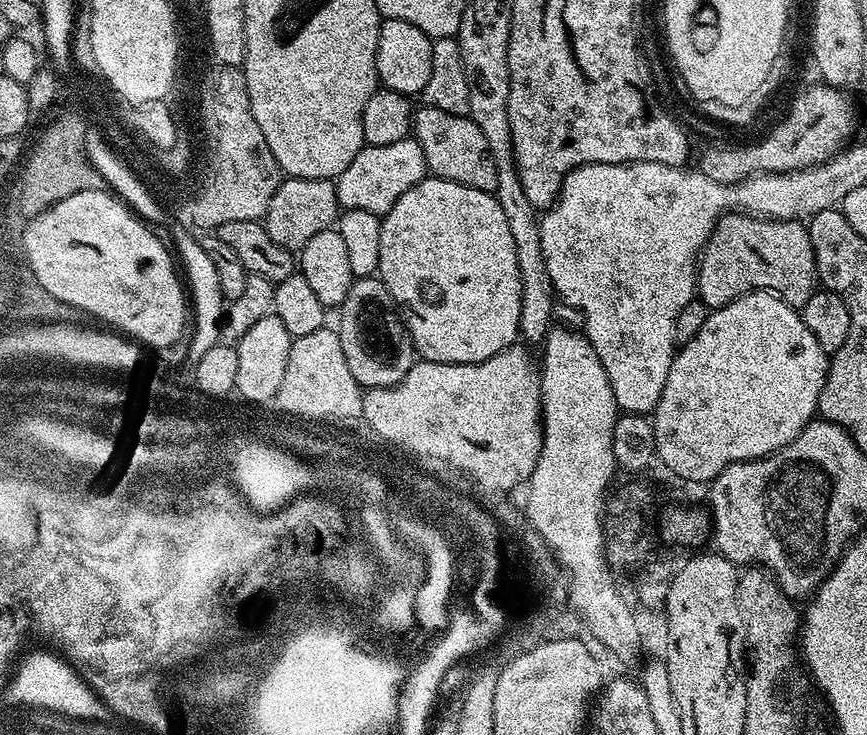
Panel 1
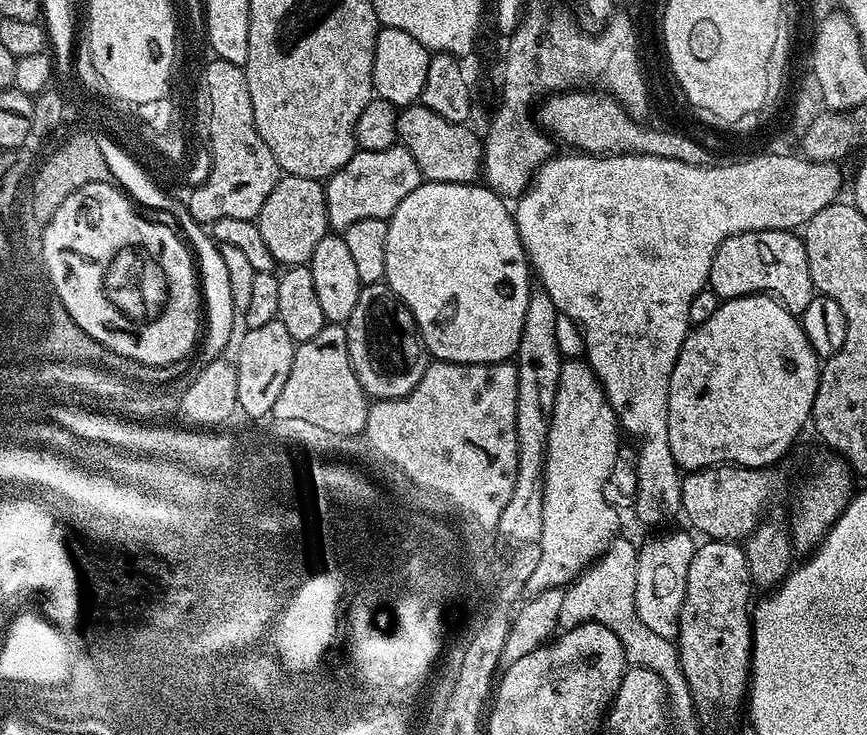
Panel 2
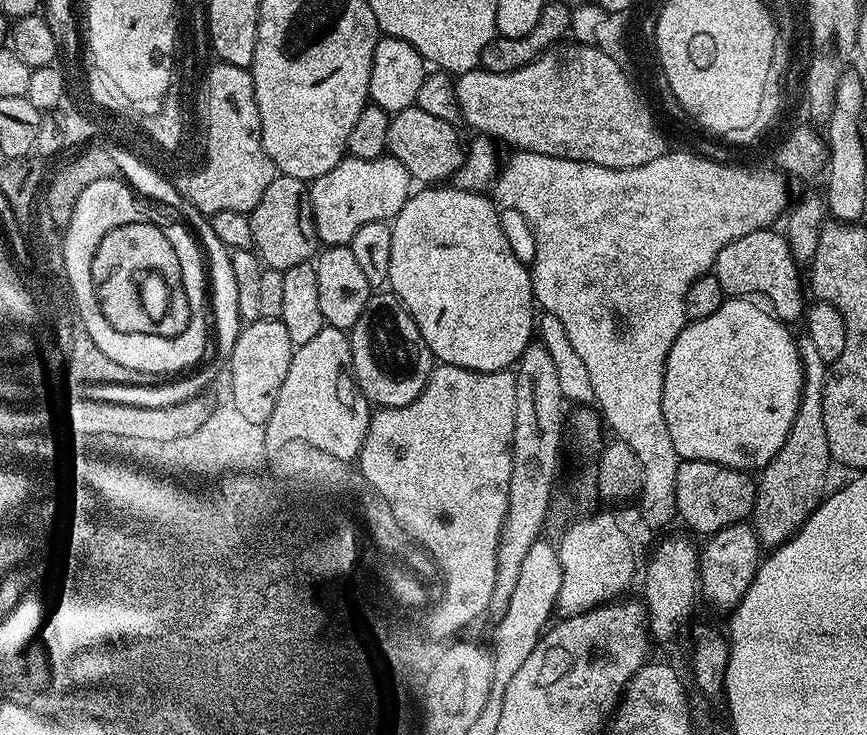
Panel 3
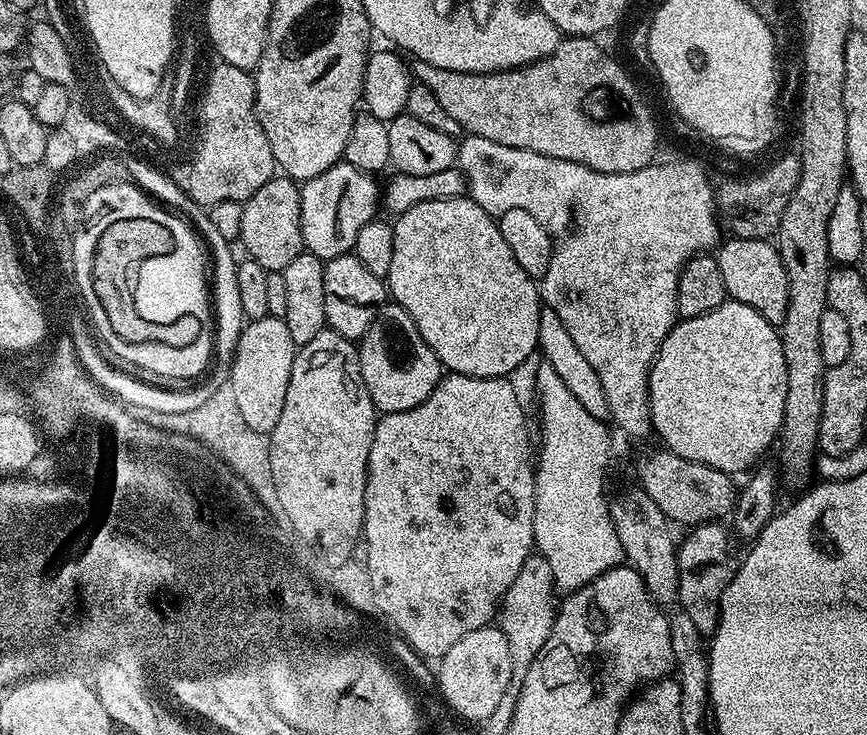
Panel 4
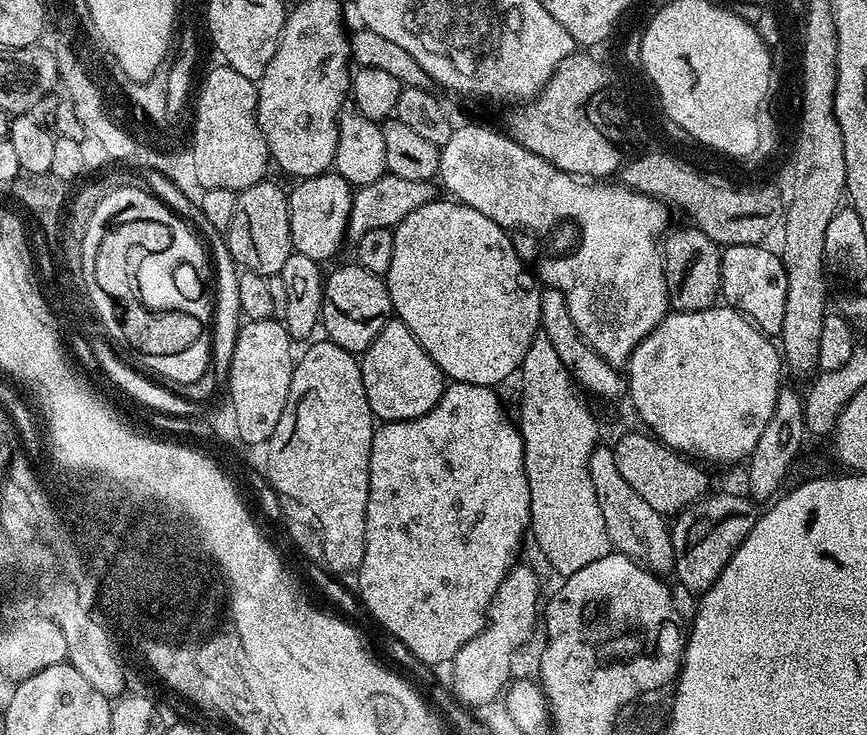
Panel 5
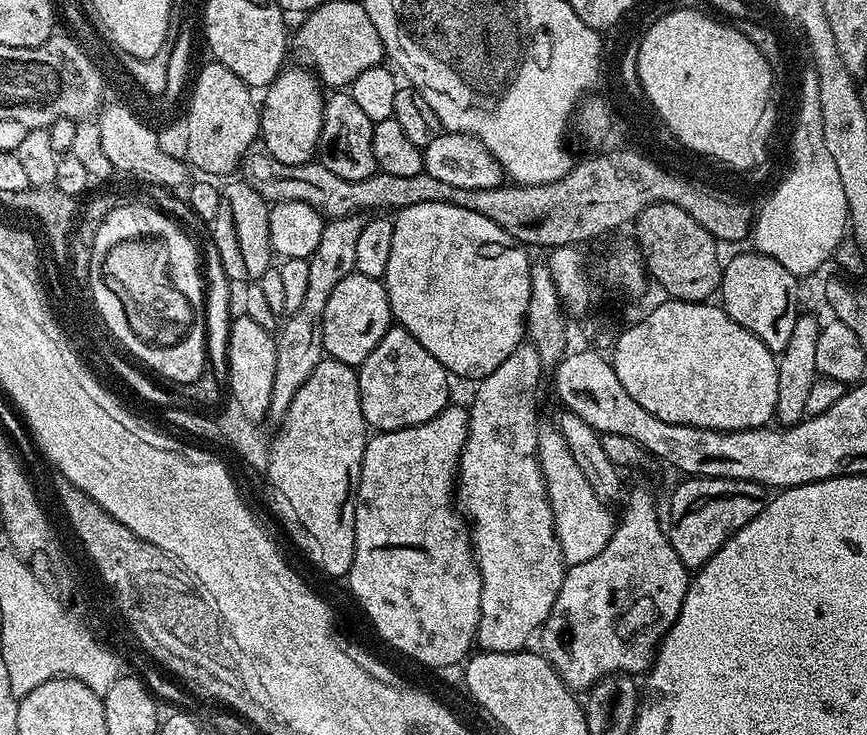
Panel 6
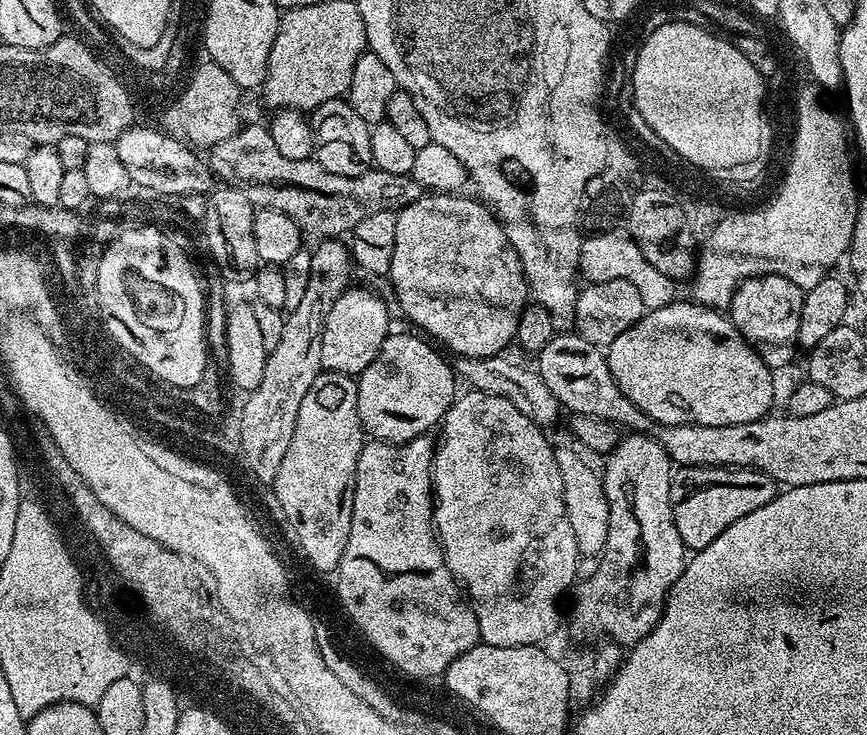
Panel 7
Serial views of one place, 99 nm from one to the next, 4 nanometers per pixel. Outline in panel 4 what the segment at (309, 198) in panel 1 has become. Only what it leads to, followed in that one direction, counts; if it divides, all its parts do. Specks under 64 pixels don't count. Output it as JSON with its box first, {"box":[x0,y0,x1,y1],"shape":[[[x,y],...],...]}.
{"box":[239,174,304,272],"shape":[[[277,174],[261,186],[251,198],[243,201],[242,230],[239,243],[244,244],[247,259],[269,272],[283,272],[298,254],[304,251],[302,242],[302,202],[300,184],[290,176]]]}

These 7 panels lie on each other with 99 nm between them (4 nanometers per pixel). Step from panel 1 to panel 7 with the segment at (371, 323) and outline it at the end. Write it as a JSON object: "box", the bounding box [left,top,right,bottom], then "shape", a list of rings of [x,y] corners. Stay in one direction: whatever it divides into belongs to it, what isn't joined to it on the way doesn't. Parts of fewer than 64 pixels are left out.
{"box":[356,331,458,444],"shape":[[[396,331],[389,334],[374,362],[370,362],[356,380],[358,418],[371,439],[404,444],[407,440],[431,433],[431,428],[435,429],[443,421],[448,407],[458,395],[458,377],[453,365],[447,364],[423,335],[415,335]]]}

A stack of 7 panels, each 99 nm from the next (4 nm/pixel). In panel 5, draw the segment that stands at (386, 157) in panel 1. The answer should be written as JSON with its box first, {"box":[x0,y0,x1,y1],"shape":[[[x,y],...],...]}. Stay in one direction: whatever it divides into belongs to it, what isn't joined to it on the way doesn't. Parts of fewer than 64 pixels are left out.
{"box":[288,170,353,262],"shape":[[[332,170],[293,184],[296,185],[288,192],[288,233],[293,249],[306,254],[306,258],[327,262],[339,250],[340,243],[345,243],[353,189]]]}

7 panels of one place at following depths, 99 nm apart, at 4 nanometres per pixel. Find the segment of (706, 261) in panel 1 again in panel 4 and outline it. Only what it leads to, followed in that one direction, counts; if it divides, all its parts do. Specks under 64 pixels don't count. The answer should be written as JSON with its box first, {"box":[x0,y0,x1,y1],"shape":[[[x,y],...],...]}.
{"box":[715,238,788,326],"shape":[[[728,238],[719,245],[715,257],[722,270],[722,282],[726,282],[729,297],[756,308],[758,314],[766,318],[766,322],[779,326],[786,318],[788,283],[777,245],[768,240]]]}

